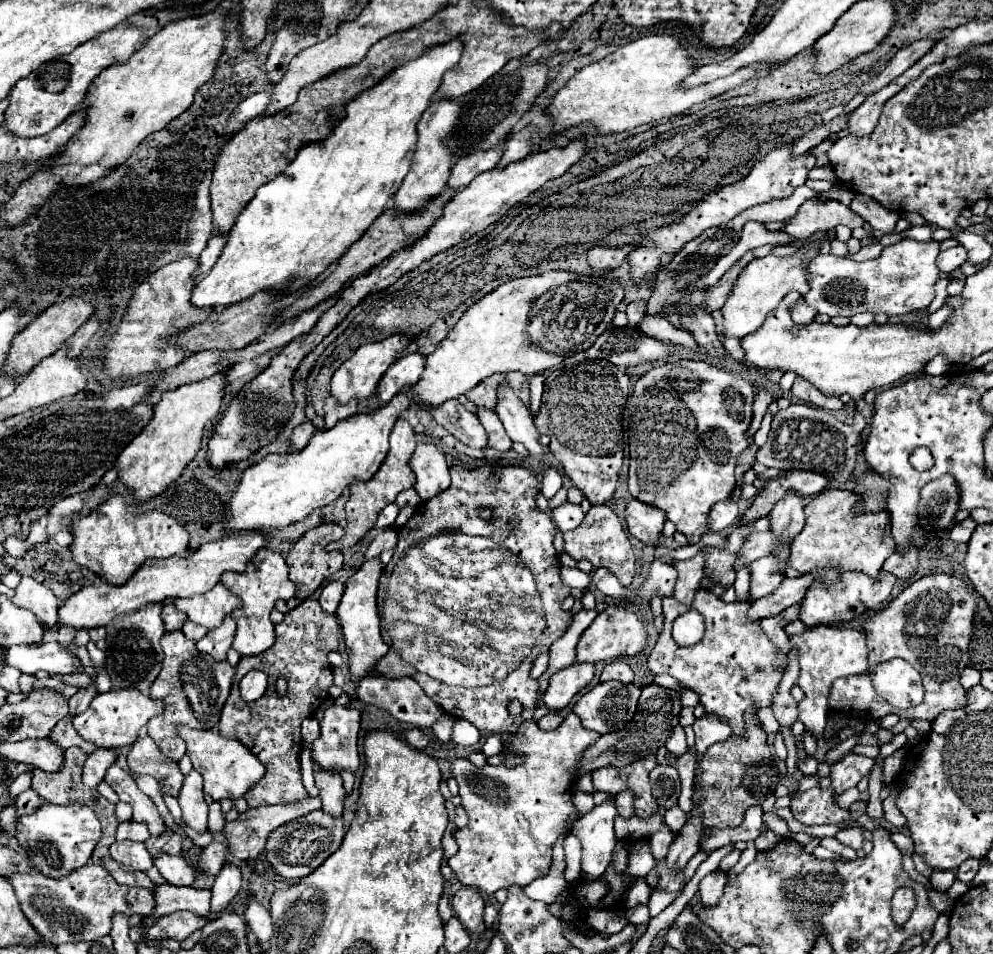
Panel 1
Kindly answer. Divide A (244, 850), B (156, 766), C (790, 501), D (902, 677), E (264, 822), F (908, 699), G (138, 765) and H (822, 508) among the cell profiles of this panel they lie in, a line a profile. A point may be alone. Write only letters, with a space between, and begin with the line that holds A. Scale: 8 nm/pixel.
A E
B G
C
D F
H

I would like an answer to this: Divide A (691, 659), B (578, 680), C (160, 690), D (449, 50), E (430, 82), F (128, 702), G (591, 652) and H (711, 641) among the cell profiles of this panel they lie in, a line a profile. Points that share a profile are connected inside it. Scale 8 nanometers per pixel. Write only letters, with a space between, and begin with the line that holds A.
A H
B
C
D E
F
G

